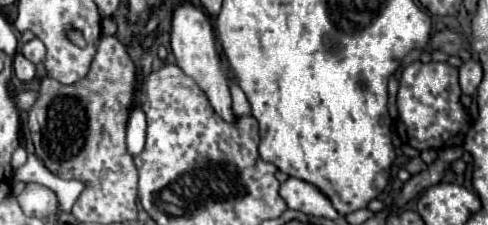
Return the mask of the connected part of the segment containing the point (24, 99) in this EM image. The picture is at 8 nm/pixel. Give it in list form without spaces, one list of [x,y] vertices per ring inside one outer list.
[[[24,91],[16,96],[16,107],[20,112],[29,111],[36,101],[37,93],[34,91]]]

